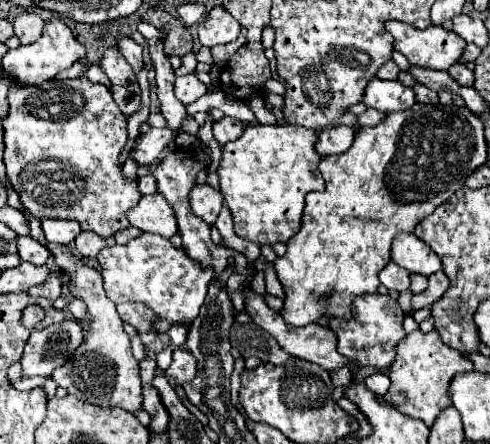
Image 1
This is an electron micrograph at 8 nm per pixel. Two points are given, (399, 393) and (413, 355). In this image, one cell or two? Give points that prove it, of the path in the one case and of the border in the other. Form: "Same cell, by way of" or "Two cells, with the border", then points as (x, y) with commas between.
Same cell, by way of (405, 374)

